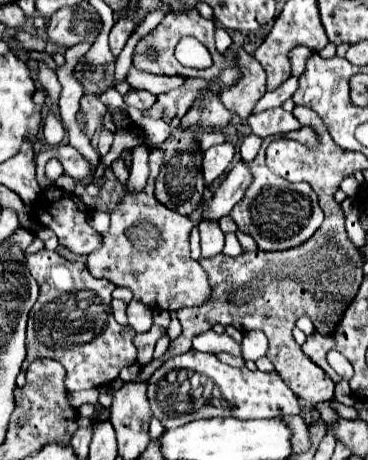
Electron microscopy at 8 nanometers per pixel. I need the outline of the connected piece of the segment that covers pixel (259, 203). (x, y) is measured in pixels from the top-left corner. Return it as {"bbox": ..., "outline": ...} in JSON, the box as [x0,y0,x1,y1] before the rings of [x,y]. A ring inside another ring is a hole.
{"bbox":[230,127,324,251],"outline":[[[300,127],[298,131],[266,137],[262,141],[260,153],[256,155],[254,161],[250,161],[250,171],[252,171],[252,183],[244,195],[244,199],[230,211],[230,217],[234,219],[234,223],[238,225],[238,229],[242,233],[248,233],[254,237],[254,241],[258,243],[258,249],[264,251],[280,251],[280,249],[290,249],[296,247],[304,241],[308,241],[322,225],[324,213],[318,207],[318,199],[314,189],[304,181],[304,183],[290,183],[278,175],[274,175],[268,167],[266,167],[266,147],[270,141],[280,137],[288,137],[288,139],[302,139],[302,143],[316,147],[318,145],[318,133],[314,133],[312,127]]]}

